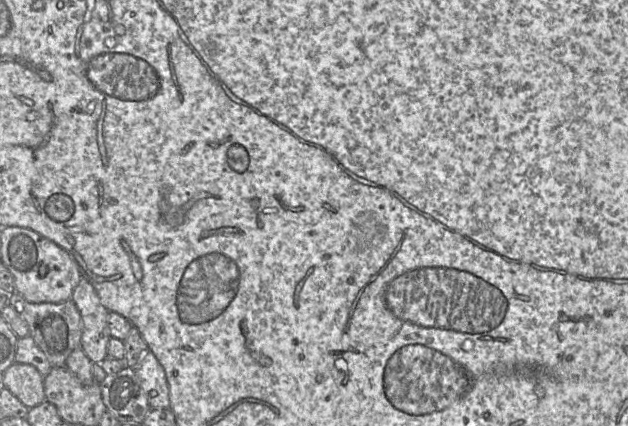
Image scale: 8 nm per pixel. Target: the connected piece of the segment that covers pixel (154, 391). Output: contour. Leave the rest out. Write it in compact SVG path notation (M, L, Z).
M148 349L133 368L151 409L170 407L165 371L155 355Z

